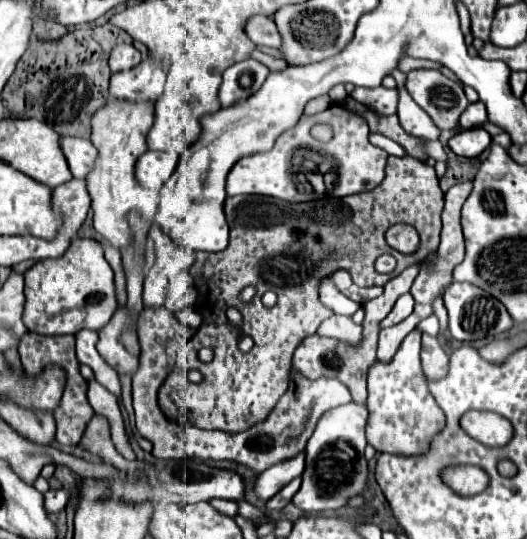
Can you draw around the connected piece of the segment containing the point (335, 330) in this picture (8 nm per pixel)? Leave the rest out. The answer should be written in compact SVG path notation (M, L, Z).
M331 315L329 319L321 323L317 333L325 337L339 337L341 341L359 341L361 339L361 327L353 323L351 315Z

